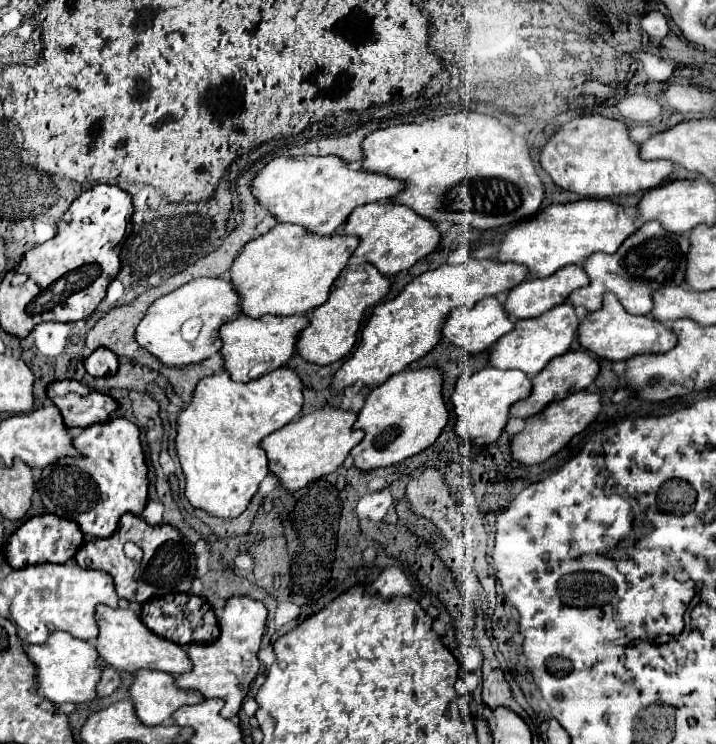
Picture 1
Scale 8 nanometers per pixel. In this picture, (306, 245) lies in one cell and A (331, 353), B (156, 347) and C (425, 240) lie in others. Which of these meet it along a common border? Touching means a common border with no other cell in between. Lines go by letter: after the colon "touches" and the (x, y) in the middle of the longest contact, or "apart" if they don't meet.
A: touches (330, 288)
B: touches (237, 294)
C: touches (353, 236)

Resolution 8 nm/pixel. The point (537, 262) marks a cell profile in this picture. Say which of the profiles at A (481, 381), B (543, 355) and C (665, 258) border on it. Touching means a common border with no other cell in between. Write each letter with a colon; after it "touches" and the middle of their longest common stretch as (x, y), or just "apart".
A: apart
B: apart
C: touches (616, 250)

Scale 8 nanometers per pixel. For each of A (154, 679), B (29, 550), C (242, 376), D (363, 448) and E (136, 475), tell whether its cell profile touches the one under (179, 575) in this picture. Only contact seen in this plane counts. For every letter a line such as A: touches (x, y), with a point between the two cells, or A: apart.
A: apart
B: touches (78, 548)
C: apart
D: apart
E: touches (118, 522)

